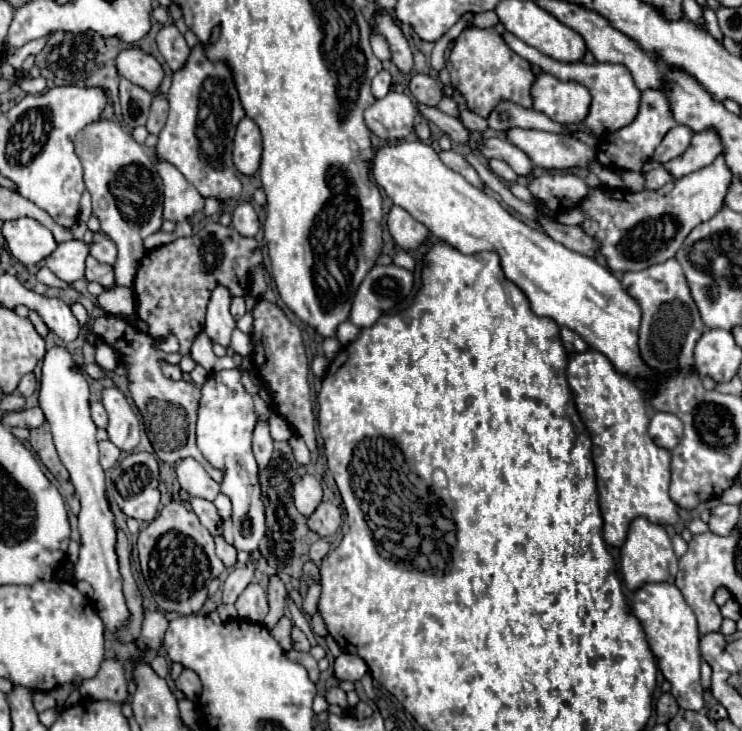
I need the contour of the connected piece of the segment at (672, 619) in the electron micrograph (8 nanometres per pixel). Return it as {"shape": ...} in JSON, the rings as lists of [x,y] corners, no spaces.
{"shape":[[[645,584],[633,596],[633,614],[639,618],[647,642],[657,658],[657,666],[663,676],[671,682],[671,694],[675,696],[679,708],[701,710],[703,708],[703,688],[699,680],[699,630],[693,610],[683,600],[683,594],[675,584]]]}

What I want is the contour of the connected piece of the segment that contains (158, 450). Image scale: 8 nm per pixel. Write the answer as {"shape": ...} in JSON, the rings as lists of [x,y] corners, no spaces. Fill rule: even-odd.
{"shape":[[[103,314],[95,320],[93,330],[97,336],[101,336],[107,344],[111,344],[117,352],[121,362],[129,368],[129,390],[131,396],[143,414],[145,422],[145,432],[155,448],[155,454],[163,462],[179,462],[181,458],[195,458],[197,462],[203,464],[203,468],[209,472],[209,476],[217,482],[223,480],[225,472],[219,468],[213,468],[203,454],[195,446],[195,420],[197,420],[197,404],[199,404],[199,388],[193,386],[191,382],[173,382],[163,376],[161,372],[161,362],[163,358],[181,358],[179,354],[165,354],[157,348],[153,348],[155,340],[149,340],[143,332],[139,332],[135,326],[131,326],[127,320],[113,318],[111,314]]]}

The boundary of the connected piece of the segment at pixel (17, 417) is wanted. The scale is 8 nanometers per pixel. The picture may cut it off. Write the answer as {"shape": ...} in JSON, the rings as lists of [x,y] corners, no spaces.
{"shape":[[[37,406],[37,408],[29,408],[29,410],[21,410],[21,412],[7,412],[3,414],[1,418],[1,424],[5,424],[7,428],[13,428],[13,426],[21,426],[21,428],[37,428],[45,422],[45,416],[43,416],[43,410]]]}

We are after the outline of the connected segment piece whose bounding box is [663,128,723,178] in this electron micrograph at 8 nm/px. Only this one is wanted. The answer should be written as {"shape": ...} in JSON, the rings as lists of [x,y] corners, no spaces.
{"shape":[[[707,128],[703,132],[693,134],[689,148],[681,156],[669,160],[669,164],[663,166],[669,168],[673,178],[681,178],[685,174],[709,166],[721,152],[723,152],[723,144],[719,132],[715,128]]]}

